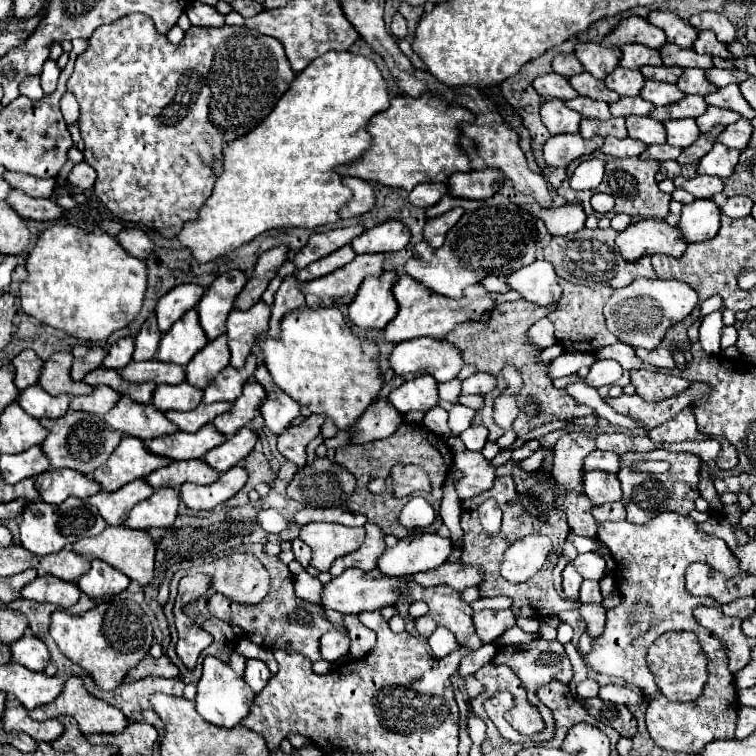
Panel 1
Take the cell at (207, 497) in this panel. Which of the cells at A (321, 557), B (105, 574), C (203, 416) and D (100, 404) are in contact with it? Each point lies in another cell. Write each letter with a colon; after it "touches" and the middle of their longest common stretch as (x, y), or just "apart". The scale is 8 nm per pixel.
A: apart
B: apart
C: apart
D: apart

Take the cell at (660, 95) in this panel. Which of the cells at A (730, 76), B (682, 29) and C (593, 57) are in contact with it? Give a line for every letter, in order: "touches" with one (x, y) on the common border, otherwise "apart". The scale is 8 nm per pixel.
A: apart
B: apart
C: apart

